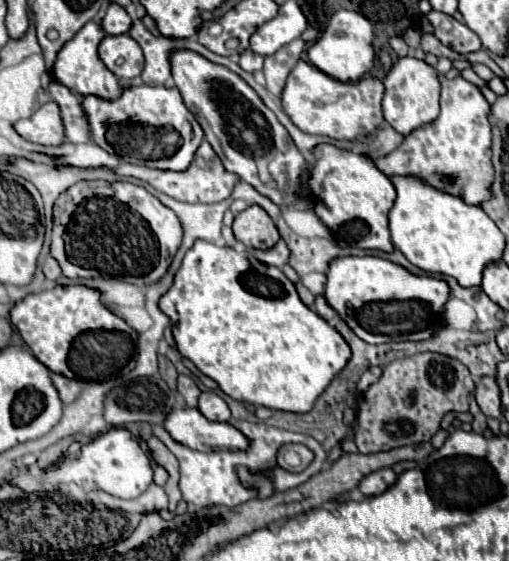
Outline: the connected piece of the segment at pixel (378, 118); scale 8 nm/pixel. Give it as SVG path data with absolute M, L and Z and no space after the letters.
M299 60L287 76L281 92L281 106L291 122L303 132L323 134L335 140L353 140L357 136L369 136L379 128L383 122L381 98L383 82L375 76L363 76L357 82L339 82L313 64Z

